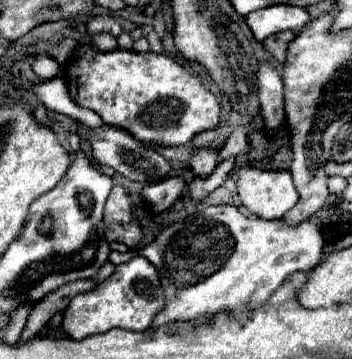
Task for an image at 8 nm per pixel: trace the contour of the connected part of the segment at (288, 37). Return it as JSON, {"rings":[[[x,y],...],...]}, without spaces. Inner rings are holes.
{"rings":[[[280,32],[280,34],[274,34],[270,38],[266,38],[262,42],[262,46],[278,60],[278,62],[284,62],[286,60],[286,48],[288,48],[288,42],[294,40],[294,32]]]}

